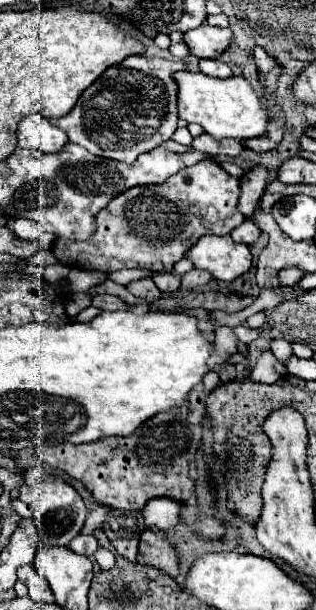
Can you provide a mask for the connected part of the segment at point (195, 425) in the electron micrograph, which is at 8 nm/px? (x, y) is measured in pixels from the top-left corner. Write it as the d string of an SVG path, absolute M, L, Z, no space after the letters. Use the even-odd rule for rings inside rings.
M198 383L186 397L186 403L170 411L158 413L140 425L128 437L106 437L92 443L52 445L38 449L38 463L66 471L70 477L82 481L94 499L112 509L140 511L150 499L168 497L178 503L190 503L194 497L194 483L188 477L196 447L202 439L202 419L206 413L204 385Z

